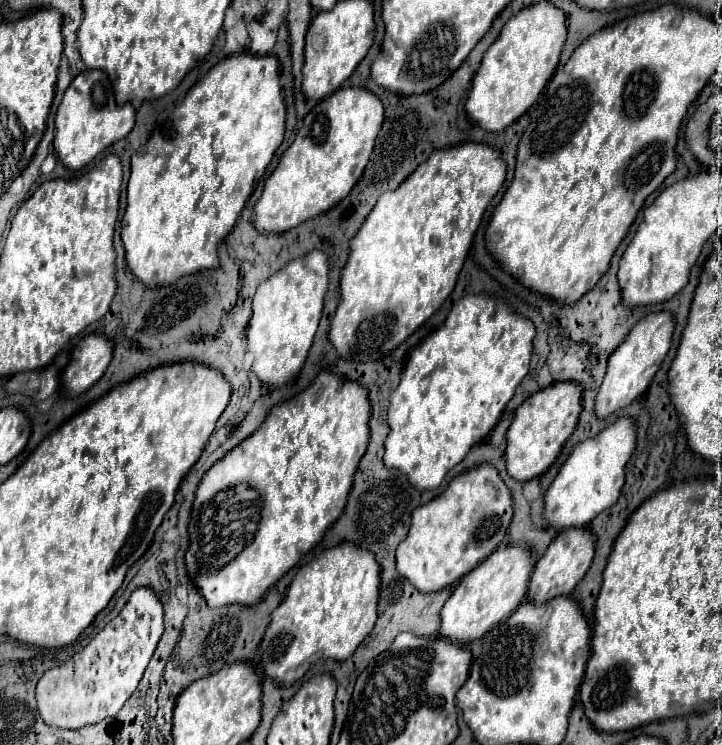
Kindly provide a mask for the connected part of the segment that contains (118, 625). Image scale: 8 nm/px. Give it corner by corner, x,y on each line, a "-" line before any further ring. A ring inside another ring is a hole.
151,587
131,593
121,613
105,625
93,641
55,669
43,673
37,683
37,711
45,725
59,729
81,729
113,717
137,689
143,671
163,635
163,603

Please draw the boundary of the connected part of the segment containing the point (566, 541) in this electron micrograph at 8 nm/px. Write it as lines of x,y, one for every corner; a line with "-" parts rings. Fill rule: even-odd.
569,527
559,531
559,535
547,547
545,555
535,565
535,571
529,581
529,599
535,603
543,603
549,601
551,597
569,595
591,567
593,555
595,555
595,535
591,535
587,527
585,529

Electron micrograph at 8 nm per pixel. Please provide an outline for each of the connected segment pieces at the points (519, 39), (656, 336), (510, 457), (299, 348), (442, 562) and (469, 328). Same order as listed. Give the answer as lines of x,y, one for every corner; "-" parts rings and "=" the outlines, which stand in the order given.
539,1
515,13
497,41
487,49
465,103
467,115
487,131
503,131
539,97
559,63
567,39
567,15
549,1
=
669,311
649,313
647,317
643,317
643,321
639,321
639,325
635,325
635,329
631,329
631,335
627,335
623,345
619,345
619,349
615,349
615,353
609,357
605,381
595,397
595,411
599,413
599,417
607,417
617,409
627,407
631,401
635,401
639,395
647,391
651,379
659,371
671,347
673,331
675,331
675,317
=
551,383
549,387
537,391
519,405
519,409
515,411
515,419
507,431
505,459
511,477
519,481
529,481
549,469
549,465
561,453
563,443
577,429
577,419
581,415
581,393
583,387
579,383
=
311,251
303,257
289,261
281,271
271,275
259,285
253,297
253,315
247,325
247,353
253,357
253,371
257,377
271,385
281,387
299,375
325,305
329,287
329,261
327,253
=
481,463
457,475
439,497
415,509
409,533
397,547
397,569
419,591
431,593
451,587
499,547
511,519
511,491
491,463
=
467,293
465,297
461,297
461,299
453,305
453,309
449,311
445,323
443,323
435,333
431,333
425,341
421,341
421,343
411,351
411,355
409,355
409,359
407,359
405,371
403,371
403,375
401,375
401,383
399,383
399,387
393,391
391,403
389,403
389,409
387,409
387,423
389,423
389,429
391,429
391,431
389,431
387,441
385,441
385,457
383,457
385,465
403,471
403,473
409,477
409,481
411,481
417,489
437,489
437,487
441,485
443,477
447,475
447,471
453,469
453,467
467,455
467,451
469,451
475,443
483,441
483,439
493,431
493,427
497,425
497,421
499,421
499,417
501,417
501,413
503,413
503,409
505,409
505,405
511,401
511,397
515,395
517,385
521,383
521,379
523,379
523,377
527,375
527,371
529,371
531,353
533,353
533,339
535,339
535,327
533,327
533,323
527,321
521,313
513,311
505,301
501,301
501,299
493,297
493,295
487,295
487,293

